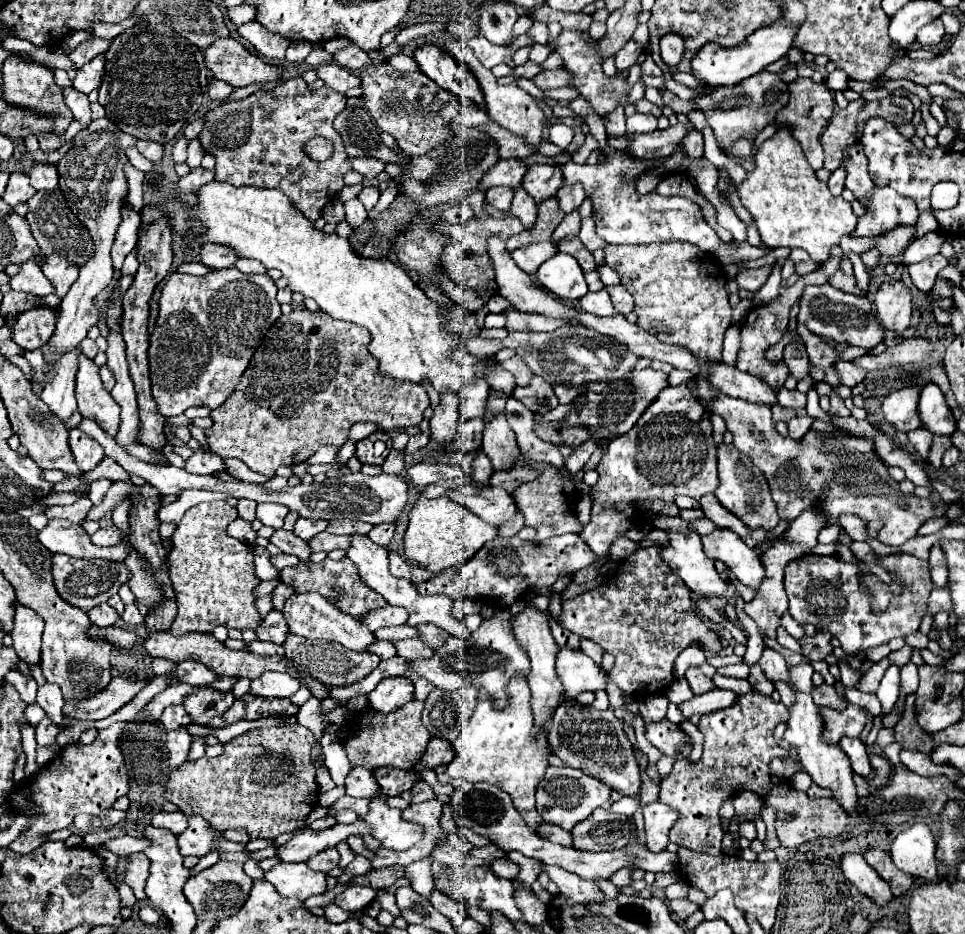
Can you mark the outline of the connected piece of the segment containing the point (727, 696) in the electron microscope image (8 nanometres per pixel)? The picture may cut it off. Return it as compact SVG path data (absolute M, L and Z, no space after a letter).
M714 689L714 691L708 691L700 697L694 697L686 703L682 703L680 711L682 711L682 715L686 715L690 719L692 713L706 715L706 713L712 713L712 711L718 711L718 709L726 709L728 705L734 705L736 701L738 701L738 695L734 691Z

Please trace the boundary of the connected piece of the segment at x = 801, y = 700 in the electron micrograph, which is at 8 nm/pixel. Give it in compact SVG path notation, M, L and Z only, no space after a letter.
M798 665L794 669L790 669L790 677L792 677L792 683L794 683L794 689L796 689L796 703L792 705L790 709L790 719L788 719L788 731L784 735L784 739L788 743L794 743L798 747L798 759L804 767L804 771L812 777L812 781L818 785L818 787L824 787L824 789L830 789L832 791L832 799L842 805L842 809L856 817L856 805L858 805L858 795L856 795L856 785L854 785L854 771L850 767L850 761L846 757L844 751L840 751L838 745L828 745L822 737L822 731L824 731L824 723L818 715L818 707L814 705L810 693L814 689L812 685L812 665Z

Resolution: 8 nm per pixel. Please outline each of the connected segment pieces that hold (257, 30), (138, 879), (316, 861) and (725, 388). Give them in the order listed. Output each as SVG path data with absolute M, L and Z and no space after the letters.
M252 21L252 23L238 27L238 33L246 41L250 41L260 55L264 55L268 59L284 59L284 53L290 45L290 41L284 41L284 37L280 37L278 33L270 33L258 21Z
M142 853L128 855L128 863L124 867L124 883L132 887L136 899L140 903L148 901L148 897L144 895L144 883L148 877L148 867L150 867L150 861Z
M326 849L324 853L316 853L316 857L310 857L306 863L314 869L314 871L322 871L328 873L330 869L334 869L338 865L338 851L336 849Z
M724 363L712 367L710 383L730 397L740 397L744 401L756 401L756 403L764 403L770 407L776 403L776 391L768 389L764 381L748 373L742 373L736 367L728 367Z

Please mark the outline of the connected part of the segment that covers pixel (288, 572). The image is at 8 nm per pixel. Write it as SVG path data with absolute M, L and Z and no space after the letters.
M348 557L340 559L340 561L332 561L332 559L324 559L322 563L306 563L300 561L300 565L292 565L288 569L280 571L280 581L286 585L296 587L296 593L306 593L306 591L316 591L322 597L326 597L334 607L338 607L342 613L348 613L356 619L364 617L366 613L380 609L382 605L386 605L384 597L380 597L378 593L374 593L372 589L368 589L360 575L356 573L356 565L352 565L352 561Z

